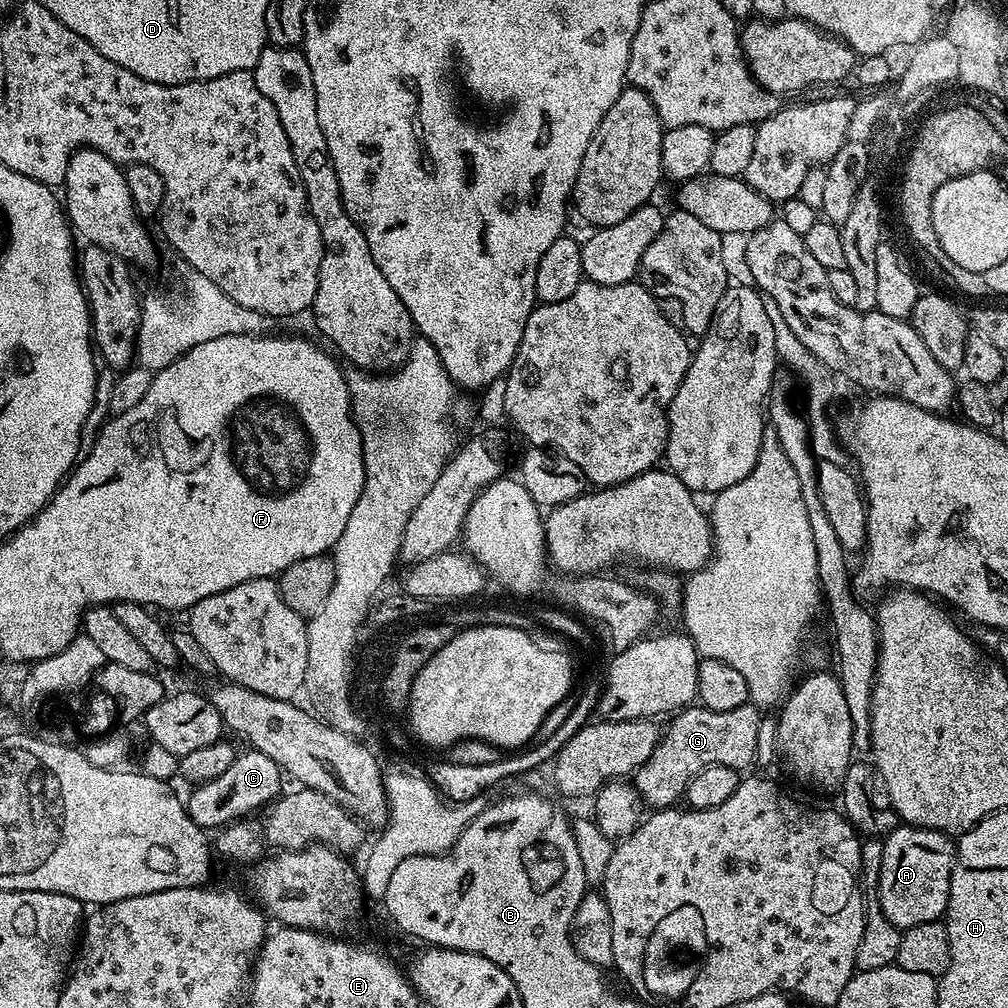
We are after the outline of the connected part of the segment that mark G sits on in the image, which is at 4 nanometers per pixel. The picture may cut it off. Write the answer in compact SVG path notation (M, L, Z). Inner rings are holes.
M749 702L738 710L710 710L703 706L681 708L671 717L672 725L663 729L654 754L634 773L634 787L641 801L649 809L663 810L673 807L676 799L683 797L693 776L715 764L737 770L753 767L758 743L758 728L762 719L761 709Z

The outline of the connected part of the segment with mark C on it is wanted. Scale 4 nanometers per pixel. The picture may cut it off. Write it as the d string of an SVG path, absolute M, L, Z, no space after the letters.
M250 748L248 752L239 753L234 763L226 768L225 773L218 778L203 781L195 785L196 788L186 796L186 807L190 818L199 828L211 830L219 829L241 819L244 814L261 806L266 806L277 799L284 786L283 769L277 766L272 758L262 754L261 751Z

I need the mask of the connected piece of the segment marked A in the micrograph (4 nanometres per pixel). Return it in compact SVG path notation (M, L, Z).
M901 823L887 836L883 837L882 874L880 875L880 905L882 914L894 927L901 930L922 926L922 922L940 920L948 911L950 898L950 878L952 866L956 863L956 844L946 832L935 832L932 828L913 828Z

